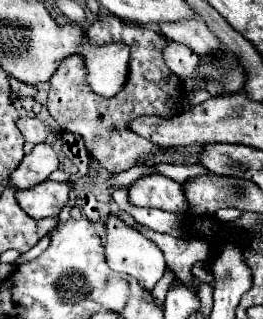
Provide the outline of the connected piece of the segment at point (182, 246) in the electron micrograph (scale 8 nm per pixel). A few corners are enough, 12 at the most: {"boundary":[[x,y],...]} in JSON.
{"boundary":[[137,226],[163,252],[175,276],[199,296],[189,264],[213,252],[207,240],[181,240]]}

